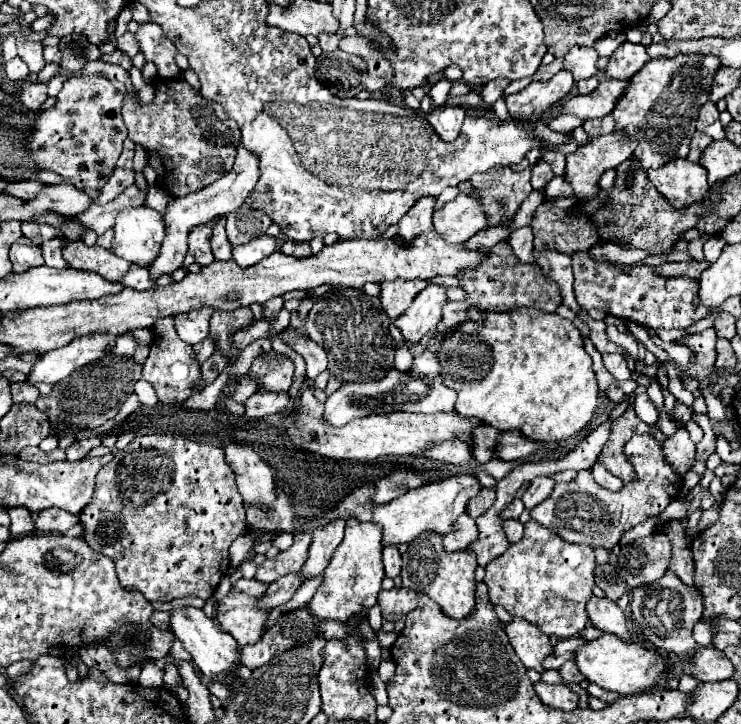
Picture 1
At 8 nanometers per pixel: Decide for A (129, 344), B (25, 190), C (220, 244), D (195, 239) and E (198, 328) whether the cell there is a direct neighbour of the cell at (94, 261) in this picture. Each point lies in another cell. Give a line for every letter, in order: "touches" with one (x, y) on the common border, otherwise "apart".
A: apart
B: apart
C: apart
D: apart
E: apart

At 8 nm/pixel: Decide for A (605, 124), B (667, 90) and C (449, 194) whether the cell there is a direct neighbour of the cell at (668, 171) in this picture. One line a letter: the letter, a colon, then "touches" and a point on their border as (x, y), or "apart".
A: apart
B: touches (667, 163)
C: apart

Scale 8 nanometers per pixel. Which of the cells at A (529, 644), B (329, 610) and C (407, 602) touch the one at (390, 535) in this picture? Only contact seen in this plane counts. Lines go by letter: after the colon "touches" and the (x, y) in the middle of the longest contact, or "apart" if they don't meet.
A: apart
B: touches (381, 531)
C: apart

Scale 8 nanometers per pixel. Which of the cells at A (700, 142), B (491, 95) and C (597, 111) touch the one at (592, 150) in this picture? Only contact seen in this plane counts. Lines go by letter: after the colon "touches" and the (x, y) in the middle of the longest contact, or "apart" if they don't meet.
A: apart
B: apart
C: apart

